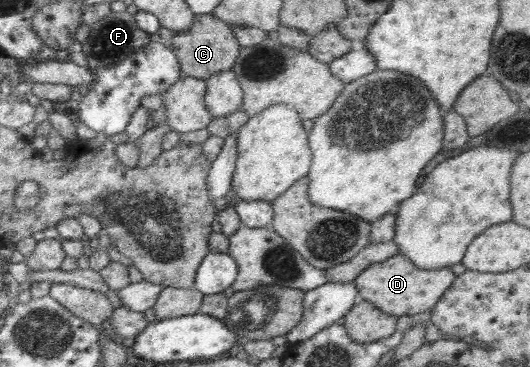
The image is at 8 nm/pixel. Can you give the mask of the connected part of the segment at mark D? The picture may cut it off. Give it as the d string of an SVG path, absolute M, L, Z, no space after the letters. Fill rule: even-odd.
M394 255L379 263L372 263L353 281L359 292L359 298L374 303L386 314L394 314L399 318L424 311L430 311L439 301L445 290L455 279L450 267L436 270L418 268L407 256Z

